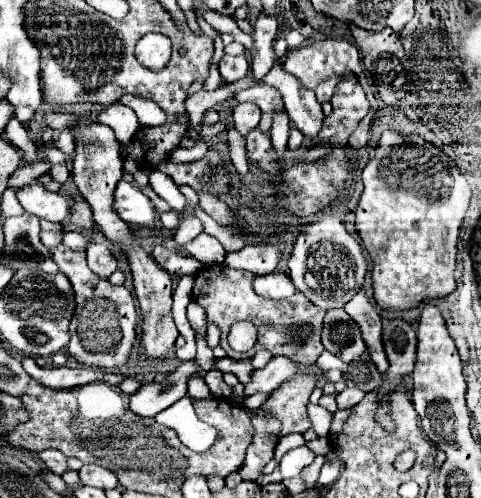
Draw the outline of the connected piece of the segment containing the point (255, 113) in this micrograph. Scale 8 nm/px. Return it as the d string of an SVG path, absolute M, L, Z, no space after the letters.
M238 103L232 109L232 119L234 119L234 129L240 135L248 135L260 123L260 109L254 103Z

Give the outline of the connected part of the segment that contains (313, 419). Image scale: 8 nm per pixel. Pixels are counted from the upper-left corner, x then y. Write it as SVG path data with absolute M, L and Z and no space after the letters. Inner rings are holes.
M308 405L308 419L316 431L318 437L326 437L328 435L328 429L330 429L330 421L332 421L332 415L320 407L320 405Z

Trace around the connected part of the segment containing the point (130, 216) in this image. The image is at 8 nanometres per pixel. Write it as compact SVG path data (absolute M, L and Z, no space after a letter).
M124 179L116 187L114 207L126 223L140 225L140 227L154 227L156 225L158 211L154 207L154 203L136 185L132 185Z

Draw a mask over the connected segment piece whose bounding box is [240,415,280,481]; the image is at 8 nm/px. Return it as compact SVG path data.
M254 415L252 423L254 423L254 443L246 451L246 461L240 471L240 477L256 481L262 475L266 463L274 457L280 423L266 415Z

